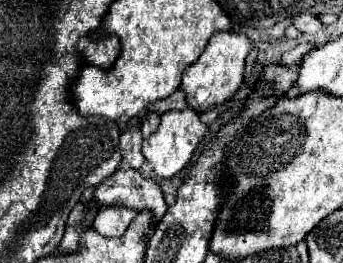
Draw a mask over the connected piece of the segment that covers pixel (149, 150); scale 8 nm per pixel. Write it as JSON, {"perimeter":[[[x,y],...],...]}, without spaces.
{"perimeter":[[[184,109],[184,111],[166,111],[162,117],[162,123],[158,127],[158,131],[154,135],[150,135],[148,139],[144,139],[142,143],[142,153],[146,157],[148,163],[152,163],[154,173],[160,177],[174,177],[176,173],[180,173],[188,161],[192,159],[196,147],[200,145],[200,141],[208,135],[208,125],[200,121],[200,115],[192,109]]]}

